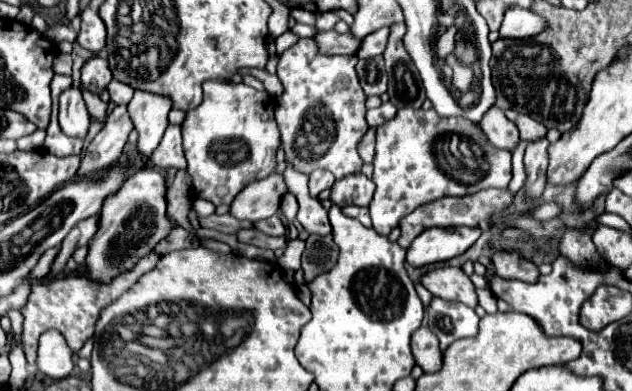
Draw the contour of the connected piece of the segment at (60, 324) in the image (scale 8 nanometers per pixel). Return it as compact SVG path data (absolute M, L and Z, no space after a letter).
M149 252L149 256L143 256L131 270L127 270L125 274L119 274L117 280L113 278L109 284L89 280L87 276L63 278L63 280L55 280L51 284L33 284L27 304L21 308L21 314L23 314L21 340L23 340L23 352L27 356L27 362L35 364L39 336L51 328L59 330L65 336L65 340L73 352L81 350L83 344L93 336L95 320L97 320L101 308L109 306L113 300L117 300L117 296L127 292L141 278L141 274L149 272L157 264L157 260L159 260L159 256L155 252Z

